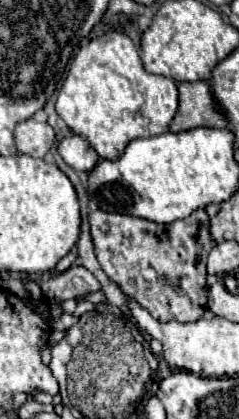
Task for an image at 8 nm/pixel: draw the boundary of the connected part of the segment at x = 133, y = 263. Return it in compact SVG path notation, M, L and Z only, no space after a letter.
M204 209L170 225L134 219L132 215L94 211L90 213L90 229L96 257L106 275L126 295L146 307L154 319L162 323L188 323L198 321L206 313L206 259L214 241L210 239L210 217Z

